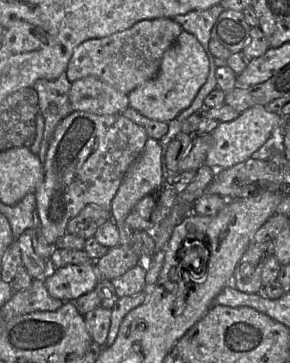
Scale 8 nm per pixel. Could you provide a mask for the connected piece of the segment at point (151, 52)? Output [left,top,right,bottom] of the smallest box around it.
[66,18,182,95]

